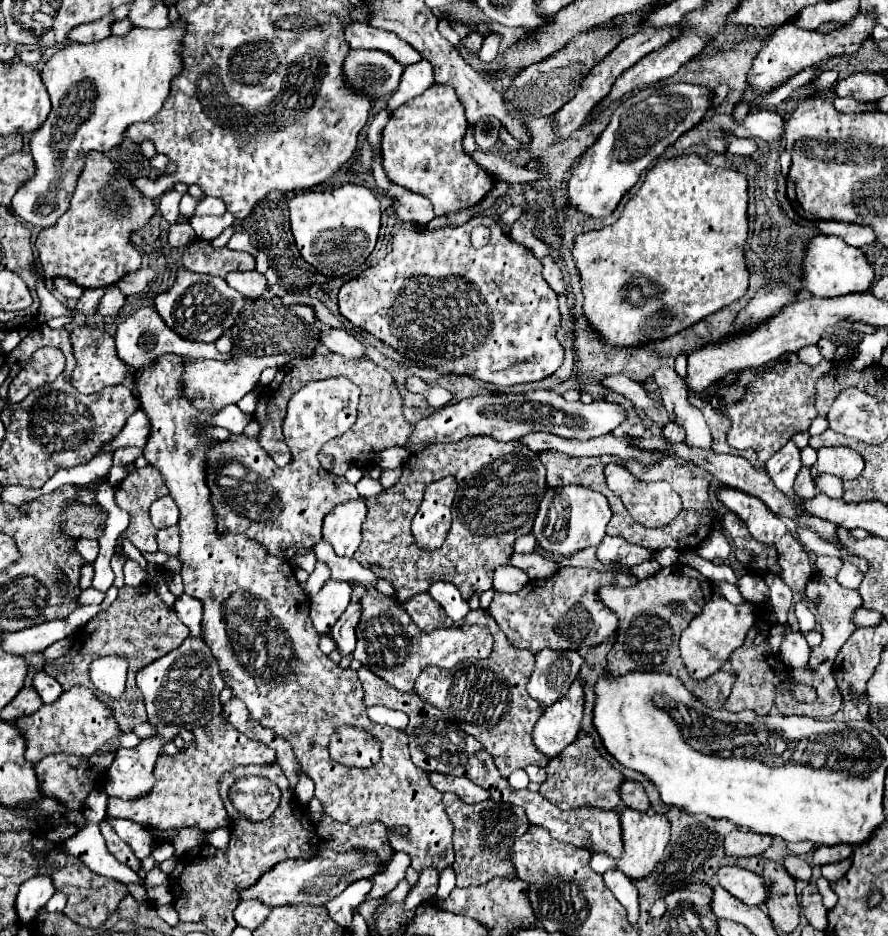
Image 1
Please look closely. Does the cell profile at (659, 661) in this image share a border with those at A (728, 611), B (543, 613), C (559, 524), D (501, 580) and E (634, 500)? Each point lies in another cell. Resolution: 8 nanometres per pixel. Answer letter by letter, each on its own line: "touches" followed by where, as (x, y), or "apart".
A: touches (679, 647)
B: touches (608, 607)
C: apart
D: apart
E: apart

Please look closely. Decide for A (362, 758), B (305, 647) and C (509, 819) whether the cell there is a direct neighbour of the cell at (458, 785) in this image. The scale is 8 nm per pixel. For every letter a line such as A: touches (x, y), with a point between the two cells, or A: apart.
A: apart
B: touches (432, 784)
C: touches (464, 801)

